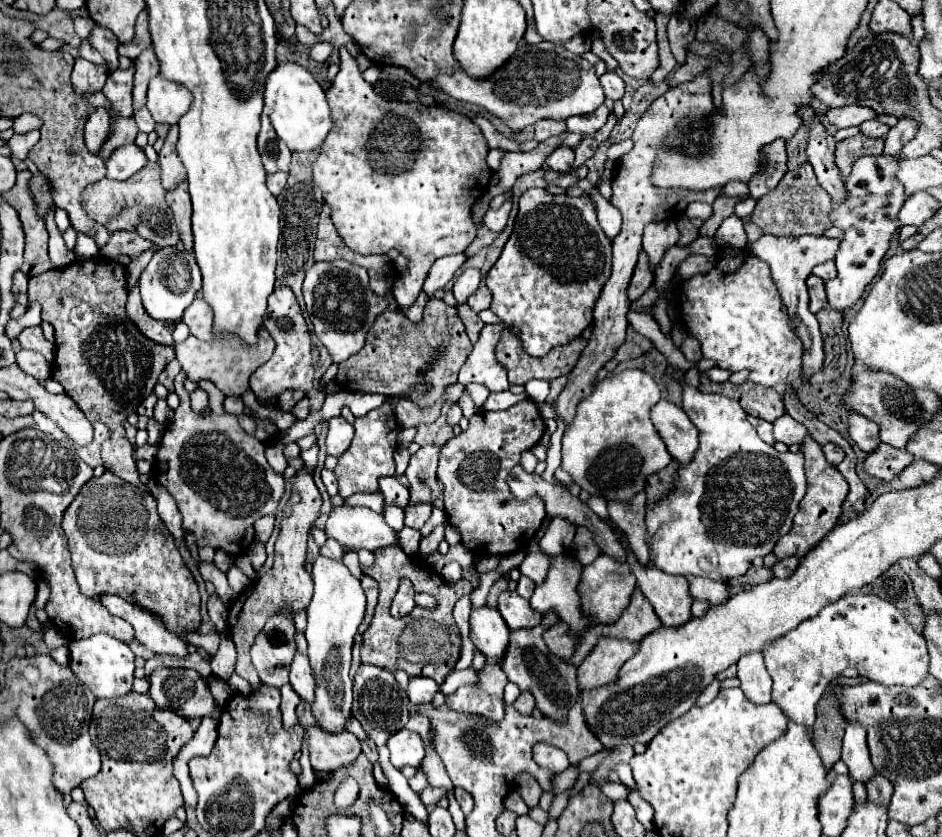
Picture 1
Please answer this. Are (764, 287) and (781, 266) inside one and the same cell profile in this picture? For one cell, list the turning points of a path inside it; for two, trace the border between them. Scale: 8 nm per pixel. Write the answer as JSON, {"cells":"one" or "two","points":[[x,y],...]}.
{"cells":"two","points":[[745,249],[756,256],[756,258],[763,260],[770,267],[772,278],[796,327],[796,332],[804,343],[803,357]]}

